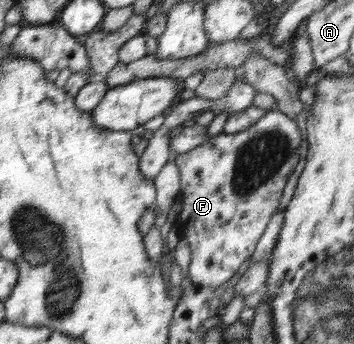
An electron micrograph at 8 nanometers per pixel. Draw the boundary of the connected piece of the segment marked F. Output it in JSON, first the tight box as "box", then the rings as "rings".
{"box":[175,109,302,288],"rings":[[[271,109],[267,111],[259,122],[248,130],[233,135],[222,134],[218,137],[213,137],[213,139],[206,140],[199,147],[196,147],[187,153],[178,154],[175,158],[175,163],[179,168],[181,186],[178,200],[181,210],[175,223],[180,228],[181,237],[185,238],[190,245],[190,264],[187,269],[185,269],[185,272],[191,278],[194,288],[219,287],[219,285],[225,283],[230,277],[235,275],[235,271],[247,261],[247,257],[253,255],[259,237],[263,235],[263,231],[265,231],[265,227],[267,227],[271,215],[273,215],[273,213],[277,211],[277,207],[279,207],[279,199],[281,199],[281,193],[283,193],[283,189],[285,189],[285,183],[287,183],[287,179],[289,179],[289,175],[291,175],[291,169],[297,165],[297,162],[300,159],[298,149],[301,142],[302,138],[296,122],[290,116],[285,115],[284,112],[280,112],[277,109]]]}

